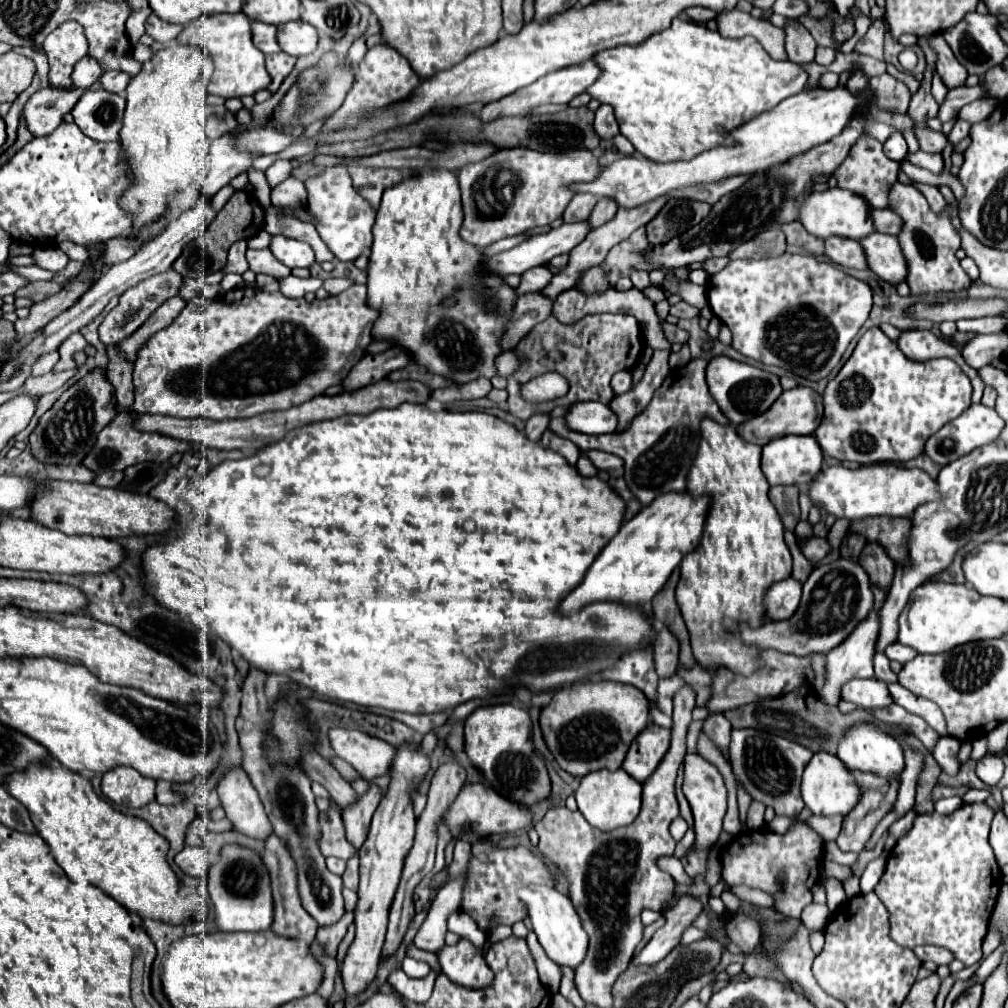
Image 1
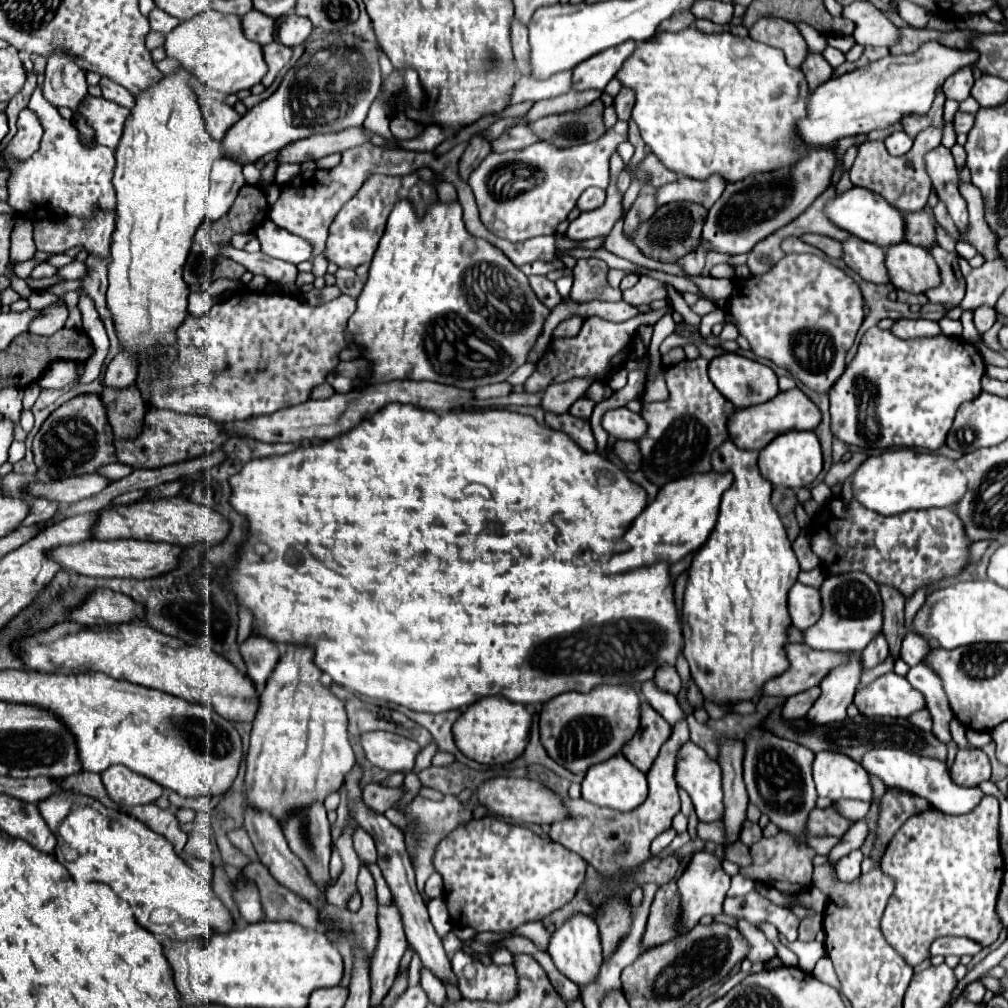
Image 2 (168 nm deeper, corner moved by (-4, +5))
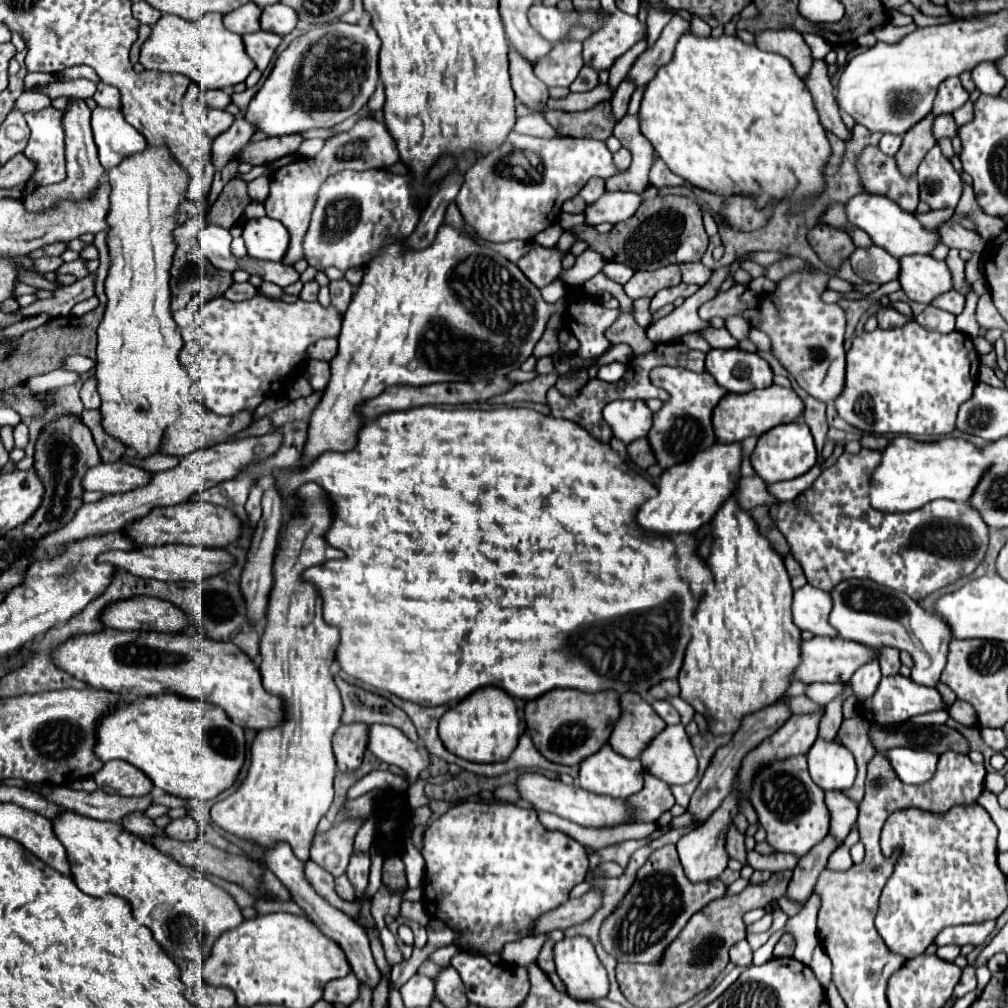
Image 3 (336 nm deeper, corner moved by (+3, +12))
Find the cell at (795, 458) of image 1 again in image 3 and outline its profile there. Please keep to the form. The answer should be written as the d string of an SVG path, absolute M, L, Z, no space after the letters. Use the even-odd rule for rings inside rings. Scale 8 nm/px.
M792 421L792 423L774 427L772 431L764 433L758 439L756 449L752 451L750 461L752 461L756 475L764 479L766 483L788 481L788 479L796 479L808 473L816 465L816 447L814 447L814 439L812 439L808 425L804 421Z

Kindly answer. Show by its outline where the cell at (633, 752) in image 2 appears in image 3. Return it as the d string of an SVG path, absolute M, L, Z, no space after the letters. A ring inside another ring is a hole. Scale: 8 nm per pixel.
M638 693L620 695L620 709L620 719L616 721L608 743L616 753L636 759L650 739L666 727L666 723Z

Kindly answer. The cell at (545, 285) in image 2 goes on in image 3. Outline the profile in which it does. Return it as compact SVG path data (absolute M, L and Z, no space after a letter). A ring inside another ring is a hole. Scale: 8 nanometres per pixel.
M532 243L530 251L524 257L520 257L516 265L538 289L542 289L560 275L564 255L566 253L562 253L558 247L548 249L538 243Z

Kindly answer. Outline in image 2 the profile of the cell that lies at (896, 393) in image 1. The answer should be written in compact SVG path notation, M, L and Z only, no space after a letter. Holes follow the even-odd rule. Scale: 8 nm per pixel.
M873 326L863 334L855 358L829 390L831 432L837 440L857 448L919 448L935 452L945 444L957 408L981 392L979 382L983 374L985 362L981 352L963 338L935 336L901 340L891 330Z

